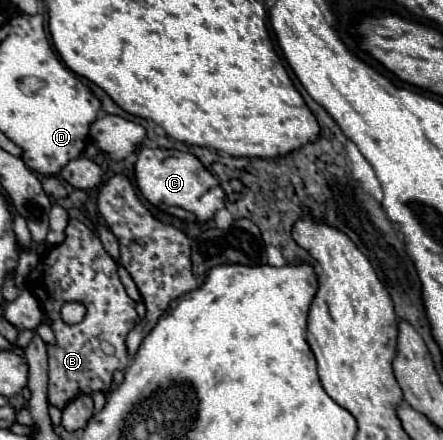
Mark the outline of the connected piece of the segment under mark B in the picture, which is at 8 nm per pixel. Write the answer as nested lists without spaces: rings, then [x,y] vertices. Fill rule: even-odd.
[[[74,218],[68,220],[64,234],[64,242],[48,248],[26,280],[26,288],[40,300],[56,336],[56,344],[48,344],[48,402],[60,410],[78,394],[92,396],[94,392],[106,394],[110,390],[114,370],[128,366],[124,340],[142,320],[136,312],[136,302],[126,294],[118,278],[116,262],[106,254],[100,238],[84,222]],[[70,300],[80,300],[88,310],[78,324],[66,324],[60,318],[62,304]]]

